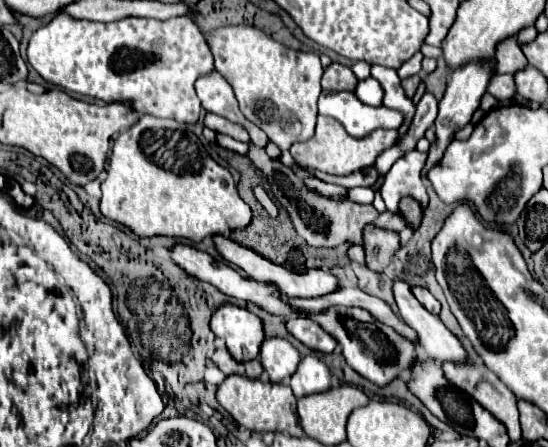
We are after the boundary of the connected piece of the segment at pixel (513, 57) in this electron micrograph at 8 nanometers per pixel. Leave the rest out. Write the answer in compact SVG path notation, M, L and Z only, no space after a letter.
M506 37L496 45L496 61L496 73L512 73L512 69L522 69L528 63L516 37Z

